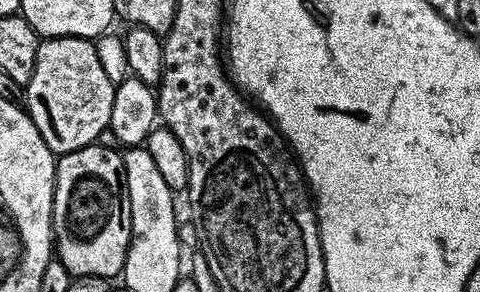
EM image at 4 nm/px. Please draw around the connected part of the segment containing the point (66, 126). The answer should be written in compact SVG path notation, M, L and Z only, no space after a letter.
M48 37L39 40L36 67L32 71L32 79L24 86L24 108L30 114L32 123L36 123L36 131L40 131L44 143L48 143L55 155L93 145L101 138L98 136L102 132L107 132L116 85L113 80L110 82L106 65L94 45L97 44L93 40L84 37Z

